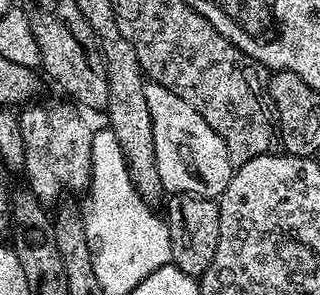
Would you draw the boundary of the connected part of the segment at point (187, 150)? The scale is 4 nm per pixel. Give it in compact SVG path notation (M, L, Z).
M152 82L145 85L147 110L151 110L151 126L155 142L155 166L159 166L161 187L169 194L191 194L192 196L208 196L220 198L225 187L235 171L235 166L229 161L229 151L211 130L211 126L179 94L171 94L167 86Z

